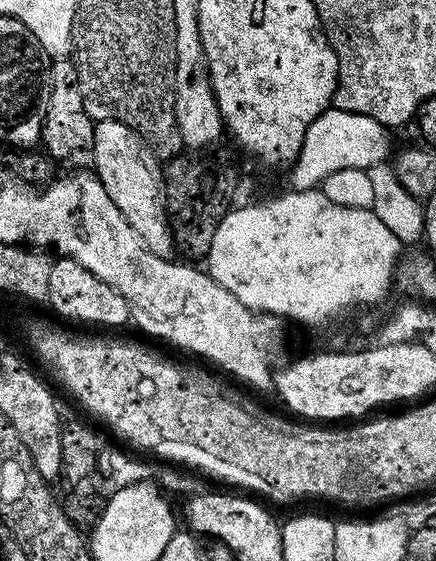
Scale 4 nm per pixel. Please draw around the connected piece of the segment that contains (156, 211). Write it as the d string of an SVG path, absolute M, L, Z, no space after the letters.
M97 120L94 124L94 146L92 147L94 174L106 186L110 202L122 210L130 232L141 240L149 252L168 258L173 255L172 232L168 215L164 209L161 192L161 161L141 140L140 135L127 128L120 120Z

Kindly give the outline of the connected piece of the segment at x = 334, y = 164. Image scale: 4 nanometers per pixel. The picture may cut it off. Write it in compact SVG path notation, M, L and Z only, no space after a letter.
M330 106L306 130L302 150L290 165L291 187L296 190L312 190L327 176L338 170L362 168L372 170L393 151L389 129L366 114L354 114L341 108Z

